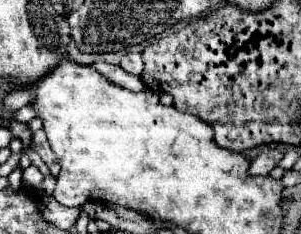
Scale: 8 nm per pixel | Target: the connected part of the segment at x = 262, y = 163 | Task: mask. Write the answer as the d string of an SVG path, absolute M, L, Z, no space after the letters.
M265 150L265 152L261 152L259 156L253 158L249 172L251 172L253 176L257 176L257 174L267 176L275 166L279 166L281 158L283 158L283 152L281 152L281 150Z

